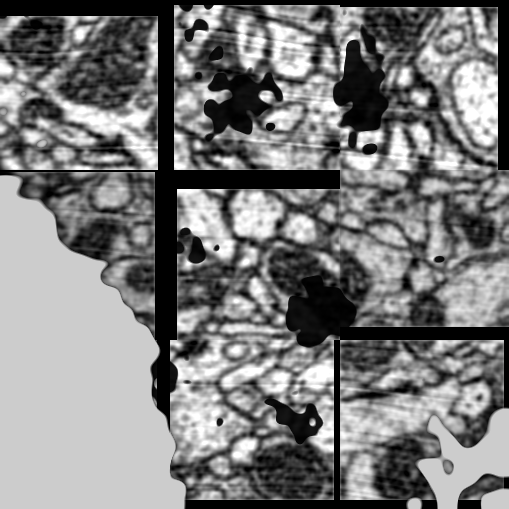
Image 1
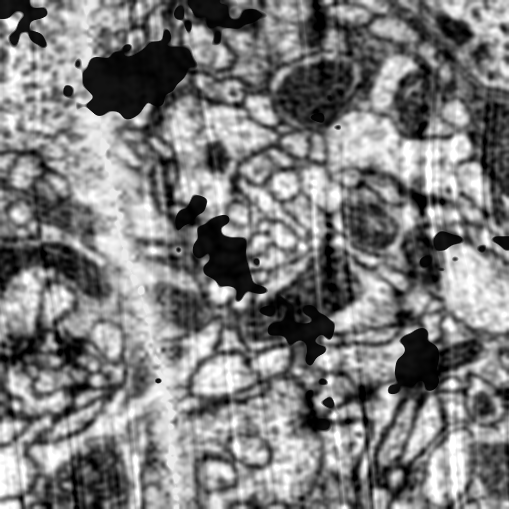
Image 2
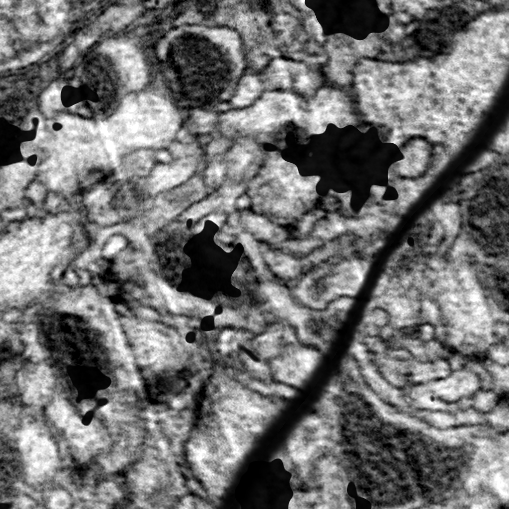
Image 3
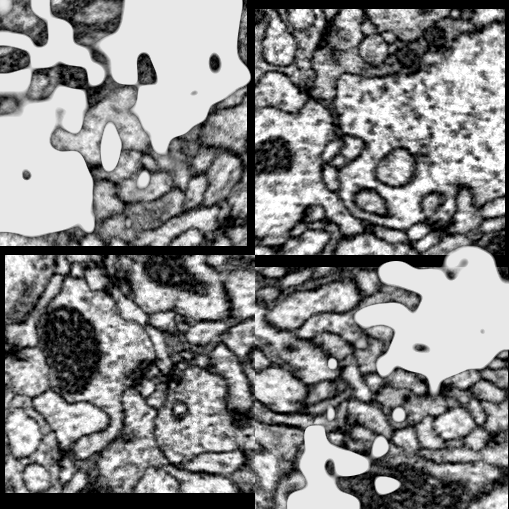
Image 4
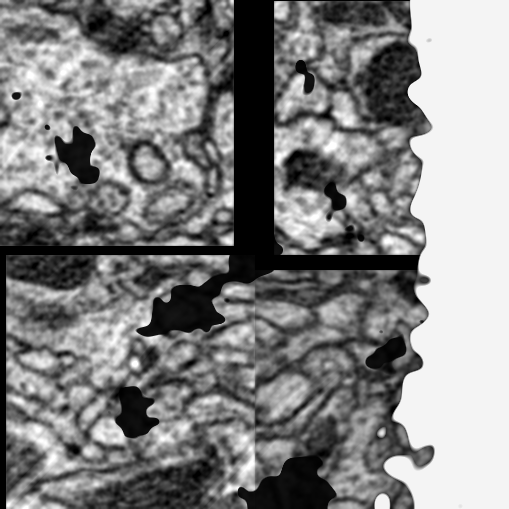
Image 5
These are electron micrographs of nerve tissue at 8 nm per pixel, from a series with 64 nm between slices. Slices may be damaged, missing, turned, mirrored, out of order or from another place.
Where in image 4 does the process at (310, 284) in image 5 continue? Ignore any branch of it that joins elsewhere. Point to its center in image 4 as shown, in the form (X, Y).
(301, 277)

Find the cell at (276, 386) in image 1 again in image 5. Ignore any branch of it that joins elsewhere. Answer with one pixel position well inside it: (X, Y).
(385, 213)

